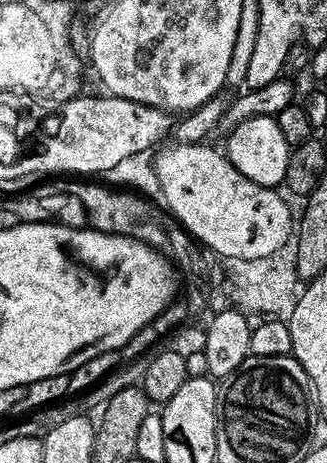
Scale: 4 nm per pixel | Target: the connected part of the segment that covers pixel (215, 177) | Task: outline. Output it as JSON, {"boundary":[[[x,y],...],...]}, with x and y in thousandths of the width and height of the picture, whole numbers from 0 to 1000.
{"boundary":[[[532,309],[523,315],[523,322],[495,317],[480,324],[483,341],[468,341],[468,365],[498,408],[517,458],[541,469],[596,523],[615,525],[645,549],[670,546],[679,555],[697,555],[706,566],[807,559],[878,536],[875,518],[893,512],[893,469],[887,477],[887,451],[847,406],[771,395],[771,387],[734,378],[734,369],[722,369],[716,354],[691,341],[688,328],[667,324],[664,330],[642,309]]]}

